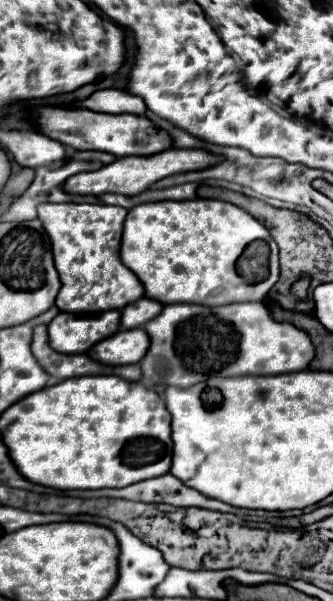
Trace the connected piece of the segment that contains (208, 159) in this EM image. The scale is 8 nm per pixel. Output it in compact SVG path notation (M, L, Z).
M172 147L172 149L160 151L160 153L150 155L150 157L120 157L114 163L110 163L98 171L72 175L64 183L64 189L68 189L68 193L78 193L78 195L102 195L102 193L136 195L168 175L184 173L184 171L200 171L200 169L206 169L208 165L218 163L220 159L222 157L216 157L216 155L202 151L202 149L176 149L176 147Z

